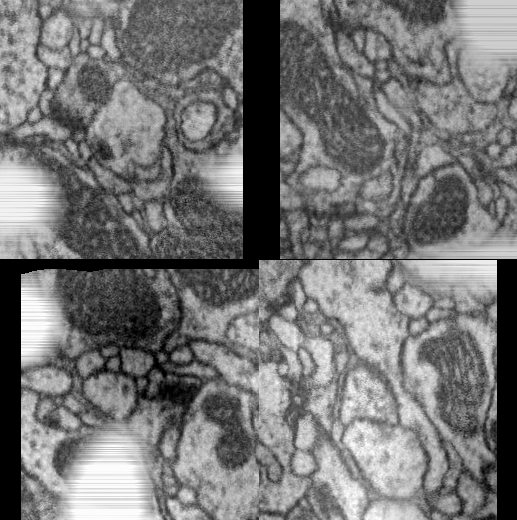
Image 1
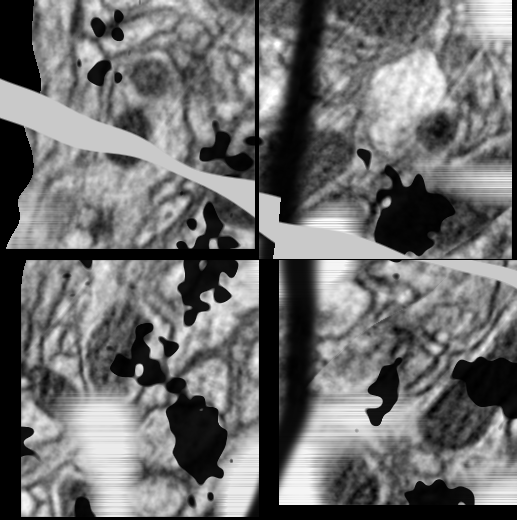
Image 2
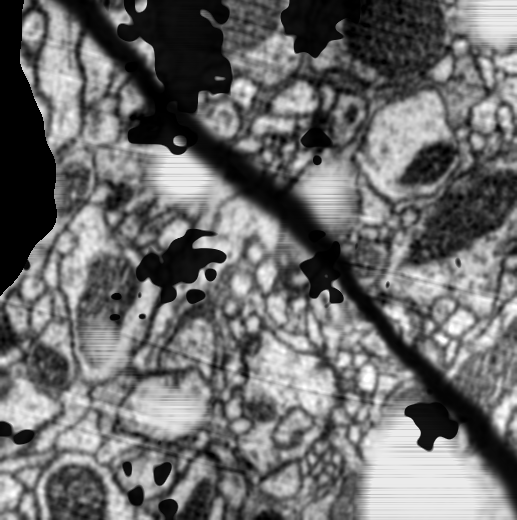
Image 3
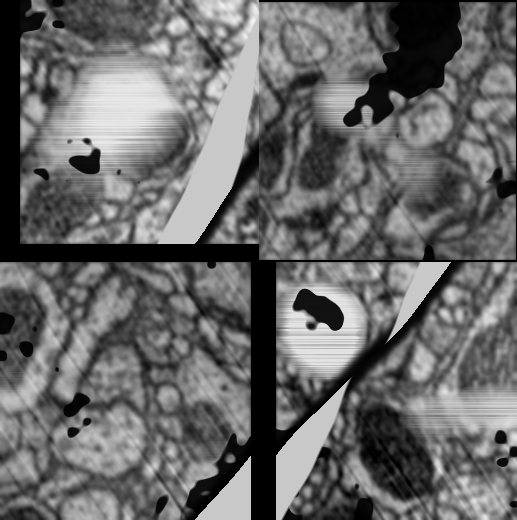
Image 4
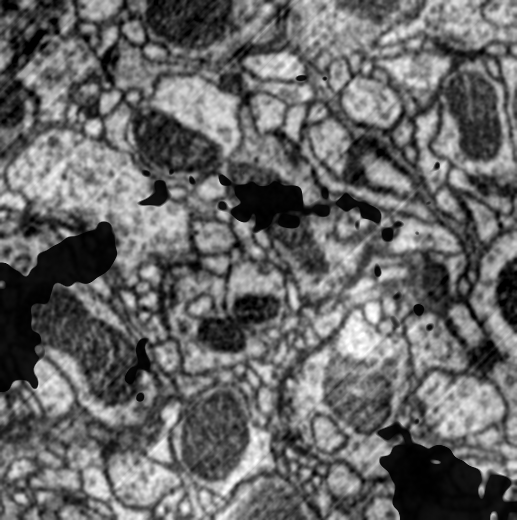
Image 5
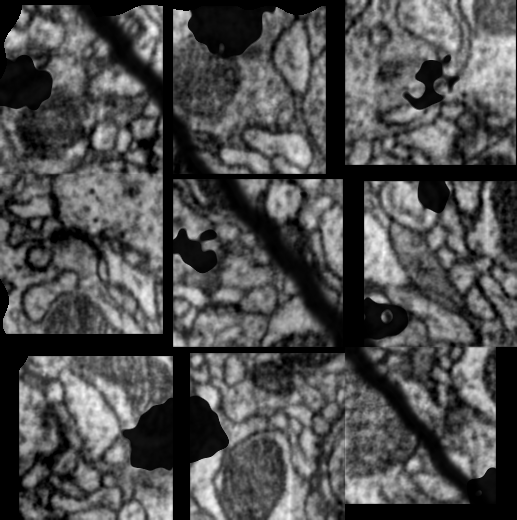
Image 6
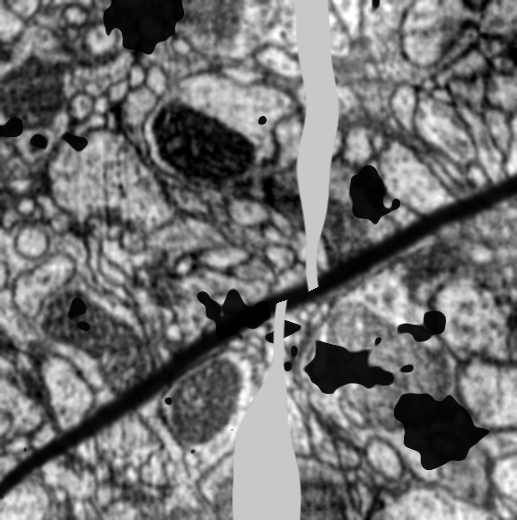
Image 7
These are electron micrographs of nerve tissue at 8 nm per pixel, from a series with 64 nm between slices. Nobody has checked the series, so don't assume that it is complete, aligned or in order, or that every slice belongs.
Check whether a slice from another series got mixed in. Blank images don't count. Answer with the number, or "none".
none

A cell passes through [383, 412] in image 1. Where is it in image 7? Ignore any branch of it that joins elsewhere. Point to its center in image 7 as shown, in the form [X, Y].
[471, 321]

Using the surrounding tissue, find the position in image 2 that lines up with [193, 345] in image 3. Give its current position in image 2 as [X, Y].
[203, 382]

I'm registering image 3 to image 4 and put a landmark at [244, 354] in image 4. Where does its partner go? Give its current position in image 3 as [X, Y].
[301, 326]

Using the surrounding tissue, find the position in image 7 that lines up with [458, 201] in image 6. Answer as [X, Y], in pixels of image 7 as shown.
[489, 127]

